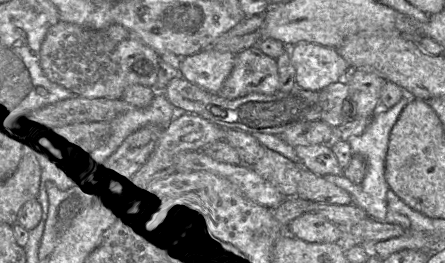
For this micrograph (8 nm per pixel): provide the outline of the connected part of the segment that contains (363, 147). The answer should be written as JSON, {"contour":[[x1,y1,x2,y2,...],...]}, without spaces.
{"contour":[[405,93,404,97,393,107,389,109,379,109,373,114,367,128,361,135,351,136,347,140,350,145,352,155,361,155,366,161,366,171,361,183,355,184,343,176,343,174,328,174,323,176,327,181,347,191,352,198,351,204,362,208,367,213,368,217,376,221,385,221,388,210,386,194,389,190,389,186,385,180,385,158,388,150,390,132,397,122,400,114,410,103,410,100,411,97]]}

